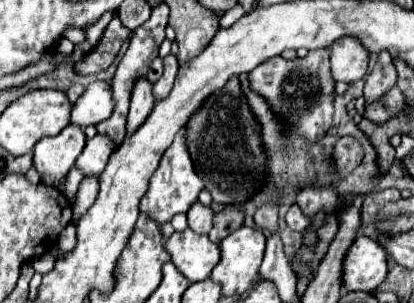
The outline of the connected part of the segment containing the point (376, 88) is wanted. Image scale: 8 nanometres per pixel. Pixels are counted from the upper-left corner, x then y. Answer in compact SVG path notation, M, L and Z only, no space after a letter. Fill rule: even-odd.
M379 53L379 59L365 81L365 101L381 99L397 81L397 69L387 53Z

